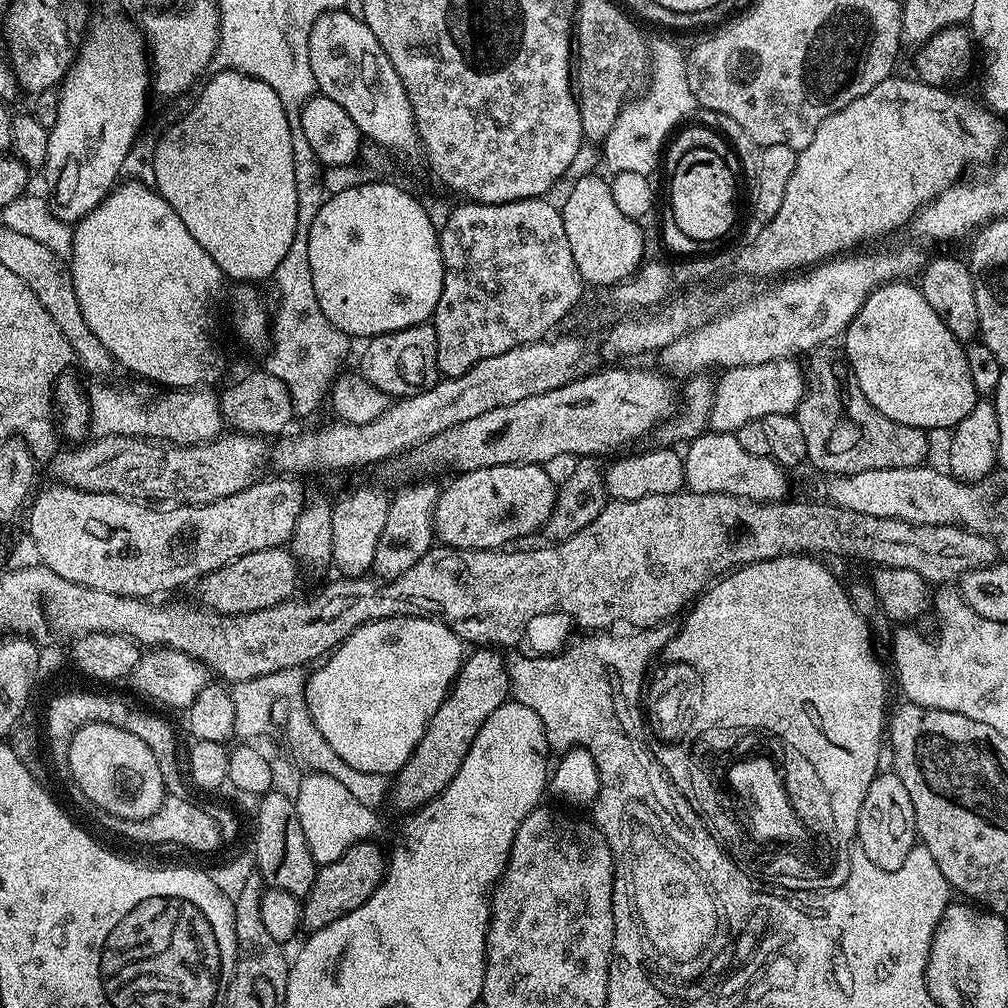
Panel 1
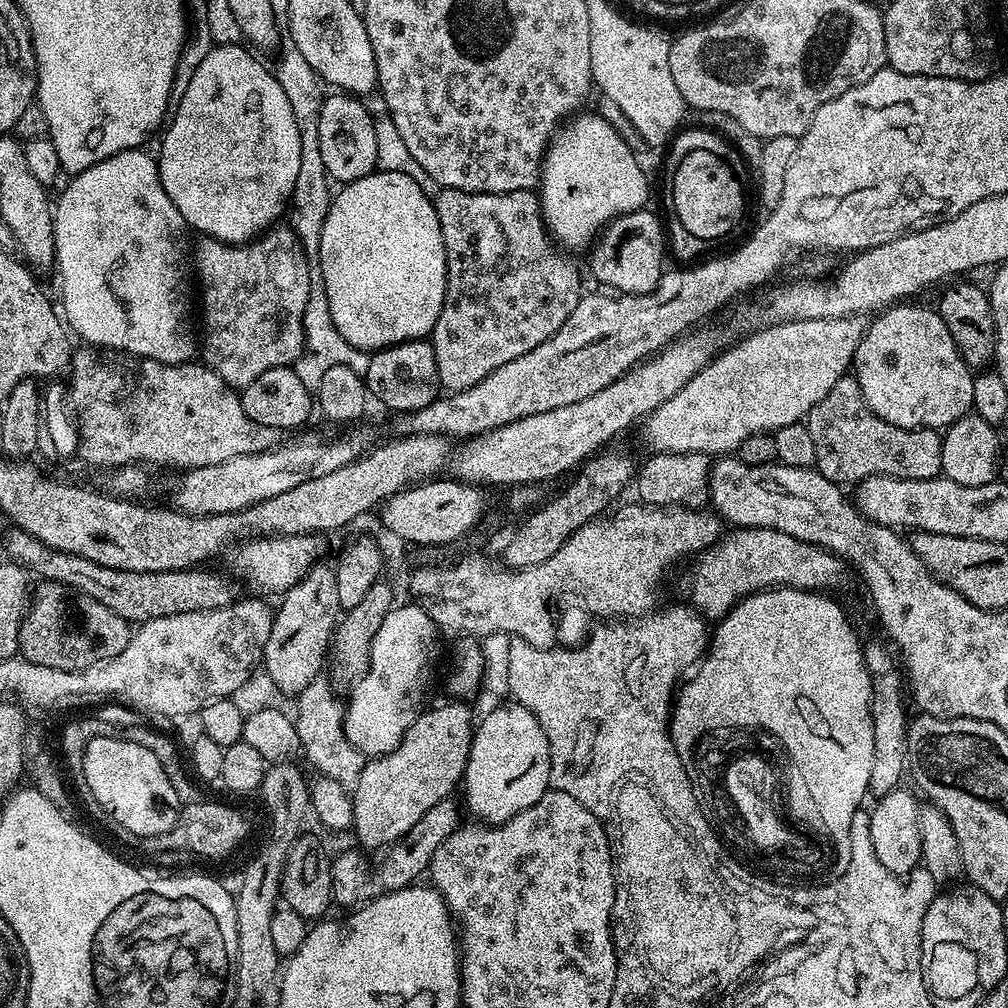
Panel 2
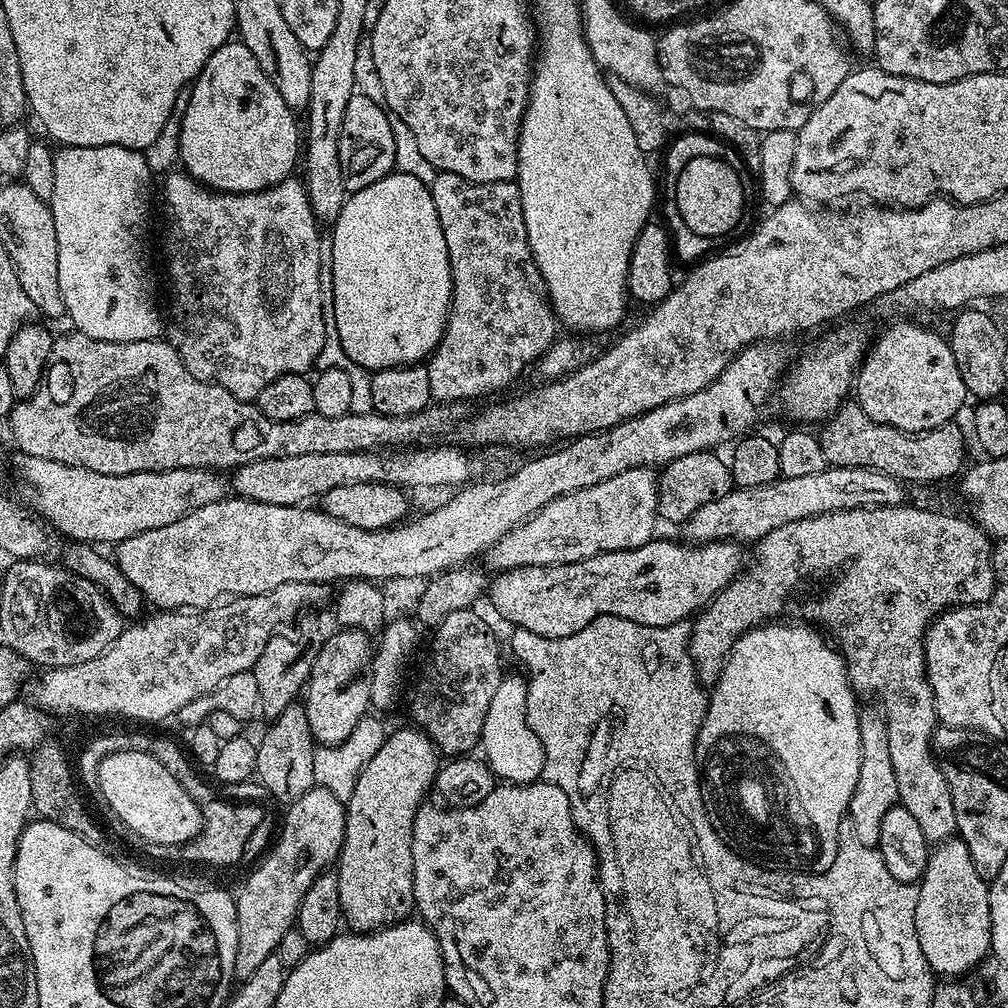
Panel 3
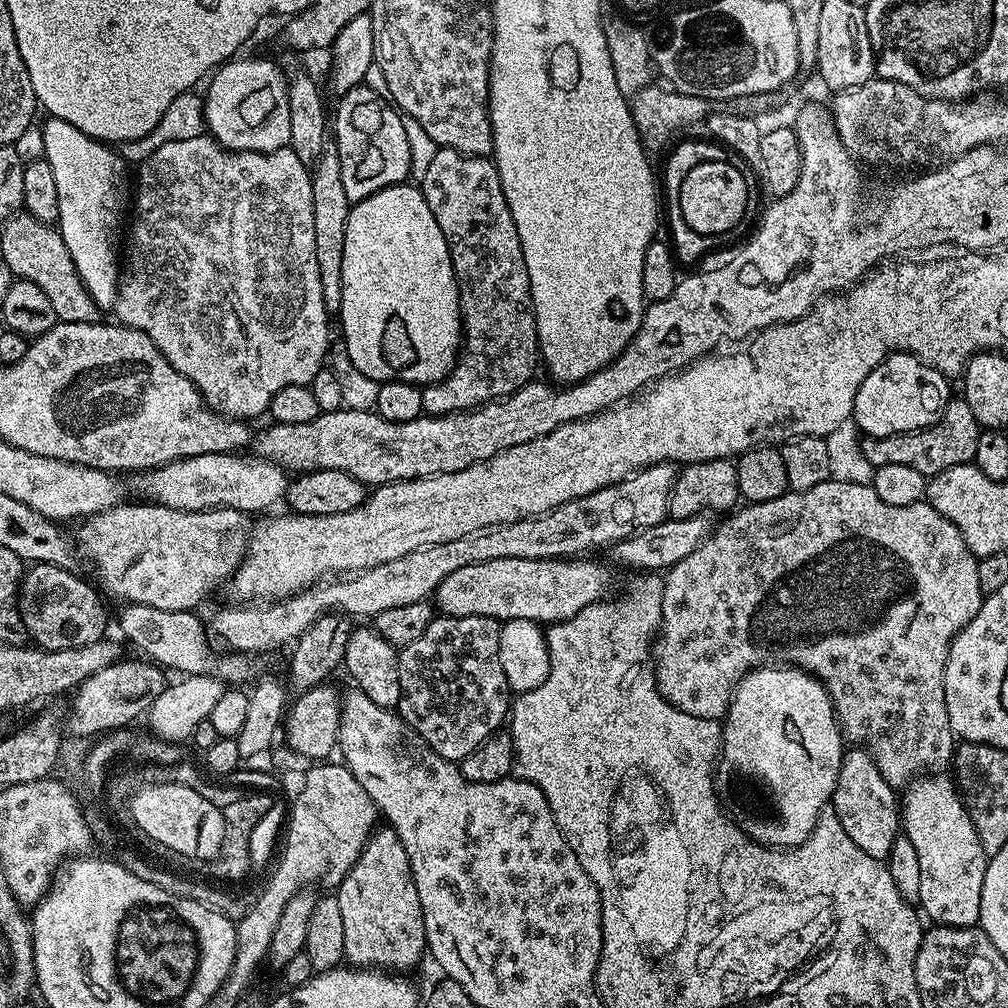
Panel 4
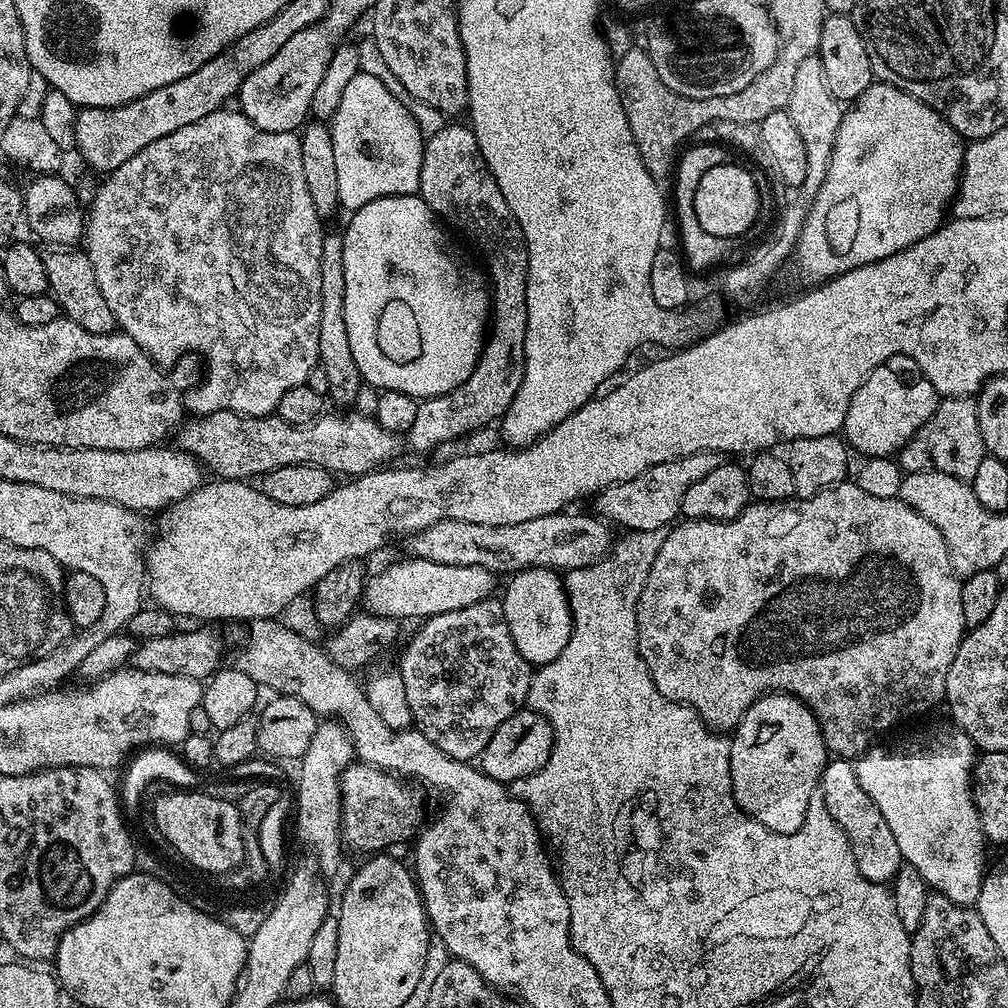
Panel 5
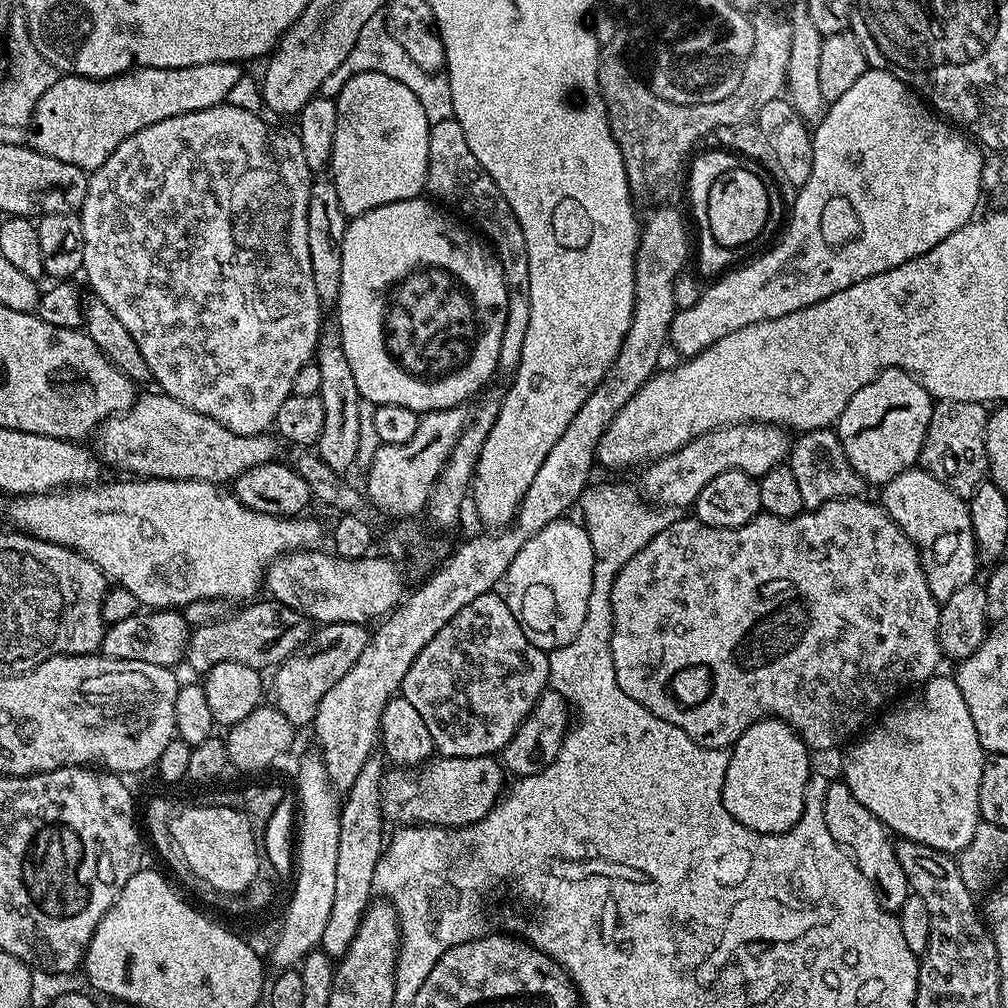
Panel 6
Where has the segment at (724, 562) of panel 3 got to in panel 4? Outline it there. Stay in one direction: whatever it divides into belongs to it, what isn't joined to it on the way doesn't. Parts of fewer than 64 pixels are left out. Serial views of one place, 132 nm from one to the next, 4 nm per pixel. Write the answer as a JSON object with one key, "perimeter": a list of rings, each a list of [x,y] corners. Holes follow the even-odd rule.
{"perimeter":[[[494,558],[478,562],[474,566],[462,566],[454,574],[446,574],[444,581],[436,587],[434,604],[446,616],[485,616],[501,622],[506,620],[533,620],[541,626],[558,624],[562,620],[574,618],[586,606],[601,603],[612,584],[613,569],[607,563],[599,564],[592,558]]]}

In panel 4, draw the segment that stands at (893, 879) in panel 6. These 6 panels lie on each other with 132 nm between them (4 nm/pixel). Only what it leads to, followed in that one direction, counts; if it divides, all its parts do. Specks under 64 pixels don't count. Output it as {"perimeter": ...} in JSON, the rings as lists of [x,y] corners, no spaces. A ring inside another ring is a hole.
{"perimeter":[[[852,746],[845,751],[830,806],[838,814],[838,822],[842,822],[842,830],[846,830],[846,834],[850,834],[850,838],[854,841],[854,846],[858,846],[858,850],[870,854],[870,858],[875,860],[887,861],[896,837],[902,832],[902,804],[898,799],[897,789],[888,785],[886,778],[882,778],[882,770],[878,770],[878,766],[873,762],[867,748]]]}

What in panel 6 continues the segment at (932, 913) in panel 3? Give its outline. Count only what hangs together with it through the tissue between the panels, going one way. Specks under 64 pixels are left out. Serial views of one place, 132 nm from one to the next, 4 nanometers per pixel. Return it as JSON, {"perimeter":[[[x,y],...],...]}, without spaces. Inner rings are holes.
{"perimeter":[[[937,674],[931,676],[929,680],[919,685],[917,692],[920,692],[917,696],[912,696],[909,700],[901,699],[895,706],[889,707],[859,739],[852,742],[857,742],[857,744],[849,743],[847,745],[847,748],[849,748],[848,753],[844,756],[844,776],[842,776],[842,782],[846,786],[850,786],[854,798],[858,798],[858,802],[862,802],[862,806],[866,806],[866,810],[870,810],[870,814],[878,817],[884,823],[885,828],[891,830],[897,837],[913,840],[914,843],[921,844],[922,846],[930,846],[939,852],[958,854],[970,842],[974,827],[974,768],[972,772],[974,718],[970,718],[970,706],[966,706],[966,698],[962,698],[962,690],[958,690],[955,679],[951,675],[943,676],[943,674]]]}

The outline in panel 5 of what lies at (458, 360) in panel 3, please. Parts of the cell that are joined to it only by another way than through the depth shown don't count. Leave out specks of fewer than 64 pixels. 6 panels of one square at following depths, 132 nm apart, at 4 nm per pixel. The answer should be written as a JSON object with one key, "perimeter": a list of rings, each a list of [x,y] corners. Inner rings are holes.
{"perimeter":[[[448,122],[442,130],[438,130],[438,134],[427,137],[424,142],[424,153],[422,154],[422,170],[420,171],[420,191],[418,193],[420,199],[426,202],[426,206],[430,206],[430,210],[435,212],[437,217],[445,225],[453,224],[466,239],[472,240],[472,244],[478,251],[484,255],[483,267],[488,267],[487,275],[490,277],[490,331],[487,333],[484,341],[484,348],[480,351],[478,362],[474,366],[474,370],[470,374],[470,378],[466,378],[466,382],[462,382],[462,386],[458,386],[454,390],[450,390],[441,396],[435,396],[429,400],[422,400],[418,403],[418,415],[414,417],[414,426],[410,426],[410,430],[406,433],[406,441],[416,452],[432,452],[439,444],[444,444],[447,440],[456,440],[459,436],[464,436],[467,432],[476,432],[479,428],[484,428],[488,423],[499,421],[504,415],[504,411],[510,406],[510,402],[514,402],[514,394],[518,394],[518,386],[522,386],[522,374],[524,373],[524,351],[526,350],[526,282],[528,281],[528,251],[526,250],[526,238],[522,234],[522,226],[518,226],[518,222],[514,218],[514,214],[510,210],[510,206],[506,206],[506,198],[502,198],[502,190],[498,190],[498,182],[494,182],[494,174],[490,174],[490,170],[486,166],[486,158],[482,158],[482,150],[478,150],[478,138],[474,138],[471,127],[464,122]]]}

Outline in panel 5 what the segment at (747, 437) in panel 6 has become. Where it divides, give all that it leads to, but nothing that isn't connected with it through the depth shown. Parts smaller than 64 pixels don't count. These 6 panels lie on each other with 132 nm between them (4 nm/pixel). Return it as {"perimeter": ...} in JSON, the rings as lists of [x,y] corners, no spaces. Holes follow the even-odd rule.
{"perimeter":[[[699,452],[665,464],[651,464],[642,474],[603,489],[595,497],[595,511],[605,521],[613,525],[621,524],[624,530],[645,532],[667,529],[681,515],[680,507],[686,490],[690,490],[690,486],[694,486],[698,478],[706,478],[706,474],[710,474],[710,470],[714,470],[721,462],[722,456],[719,452]]]}

